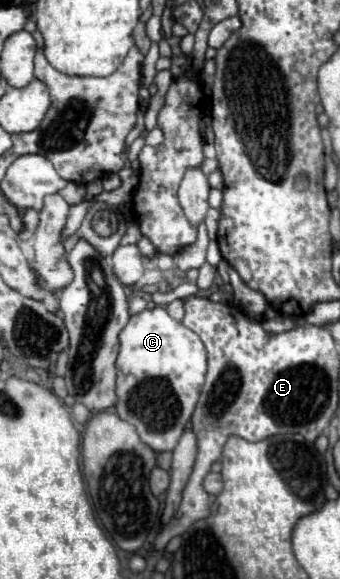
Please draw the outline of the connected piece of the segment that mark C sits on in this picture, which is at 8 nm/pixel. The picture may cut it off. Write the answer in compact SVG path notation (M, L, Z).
M153 307L131 315L129 323L119 333L119 343L115 413L131 423L141 443L155 453L173 451L195 411L205 381L205 345L181 321L171 319L165 307Z

